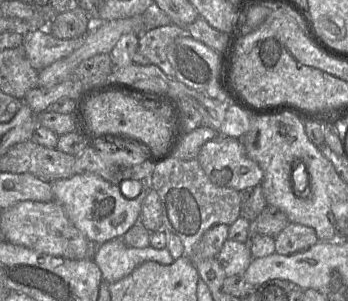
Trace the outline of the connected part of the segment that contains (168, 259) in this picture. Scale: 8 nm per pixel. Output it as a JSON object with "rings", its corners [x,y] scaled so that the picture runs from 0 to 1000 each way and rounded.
{"rings":[[[328,791],[282,814],[267,867],[287,894],[293,927],[319,944],[371,914],[411,870],[489,880],[500,860],[480,824],[385,824],[365,817],[348,791]]]}

